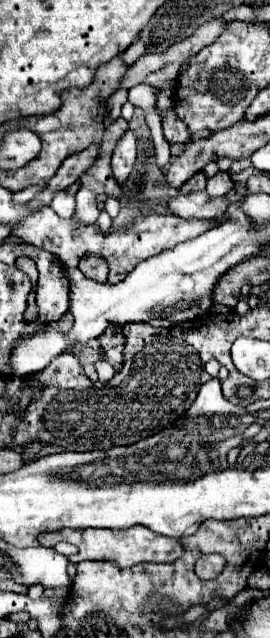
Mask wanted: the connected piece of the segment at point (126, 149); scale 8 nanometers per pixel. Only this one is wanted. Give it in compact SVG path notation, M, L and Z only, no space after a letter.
M129 130L129 132L125 132L125 136L117 142L117 148L115 148L113 160L111 160L113 178L115 178L117 184L125 186L129 174L133 172L135 158L137 158L137 138L135 138L133 130Z

